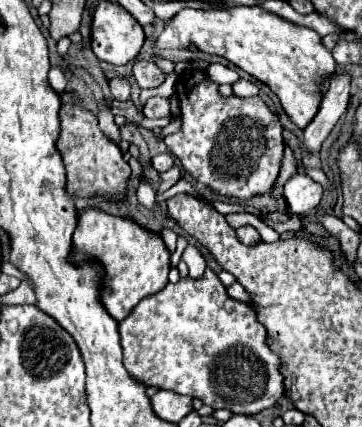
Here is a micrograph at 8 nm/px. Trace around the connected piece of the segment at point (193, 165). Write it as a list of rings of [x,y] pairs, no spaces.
[[[186,70],[178,76],[176,94],[180,98],[182,128],[164,138],[168,150],[180,160],[182,168],[220,196],[252,200],[268,192],[280,172],[282,162],[282,126],[278,116],[260,96],[220,96],[218,84],[208,78],[198,80],[198,70]]]

